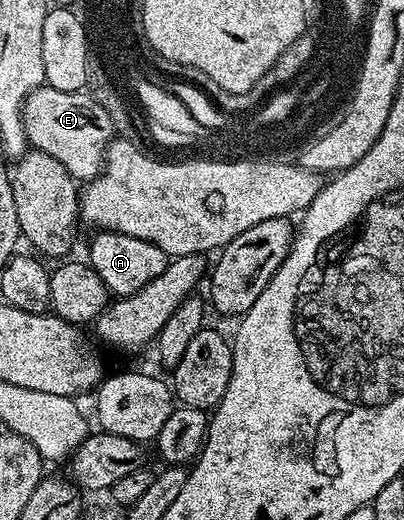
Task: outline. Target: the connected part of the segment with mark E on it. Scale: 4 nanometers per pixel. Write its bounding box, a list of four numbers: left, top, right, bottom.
[24,83,114,183]

